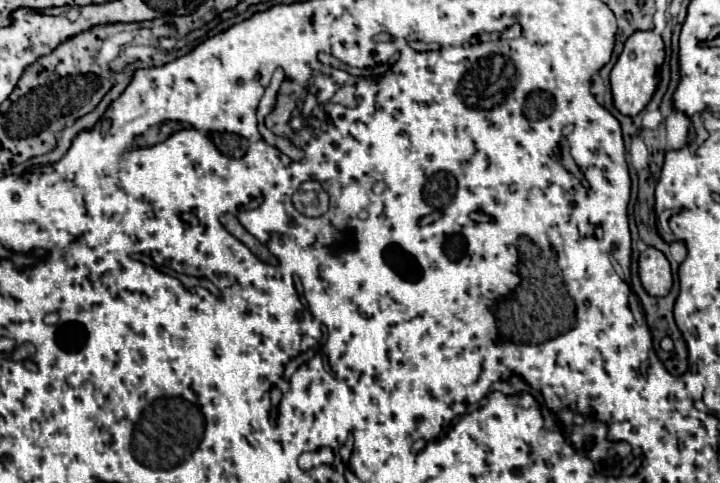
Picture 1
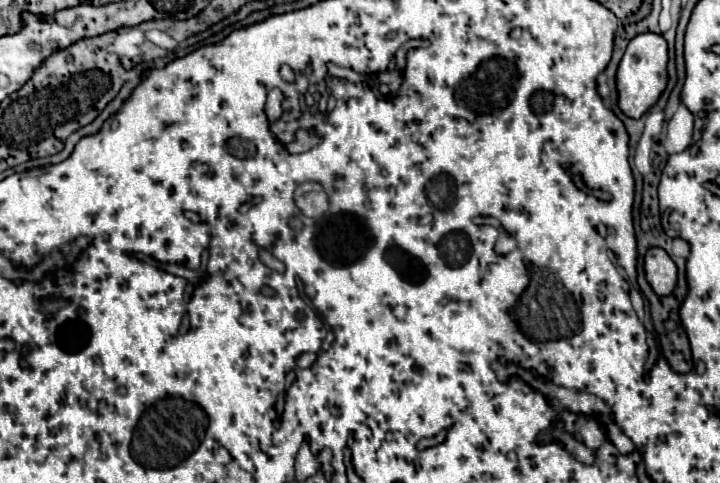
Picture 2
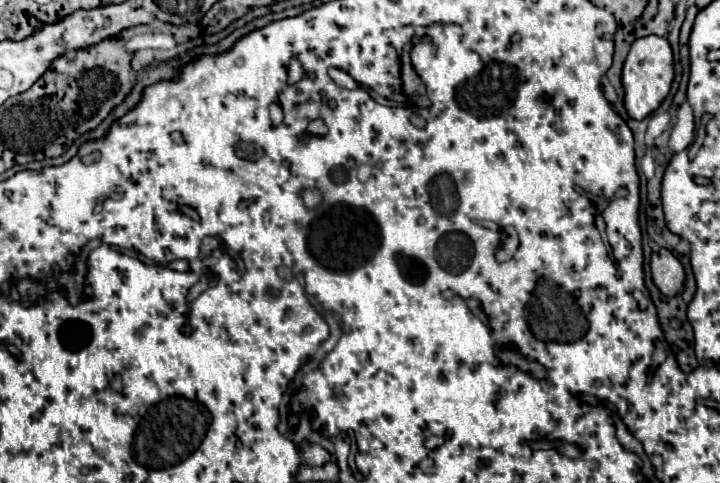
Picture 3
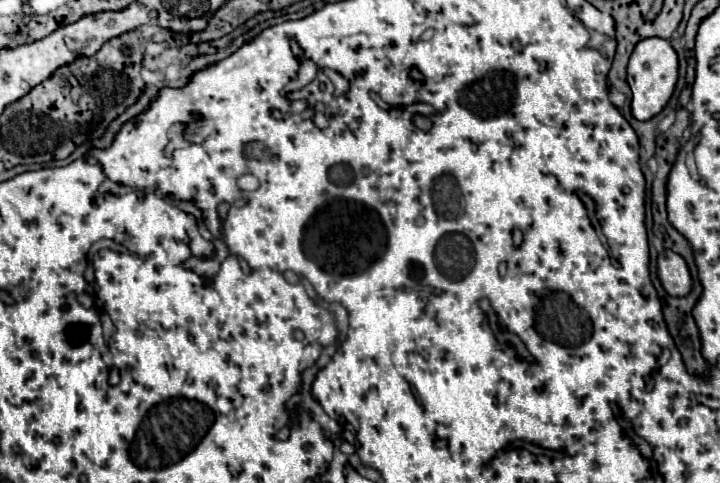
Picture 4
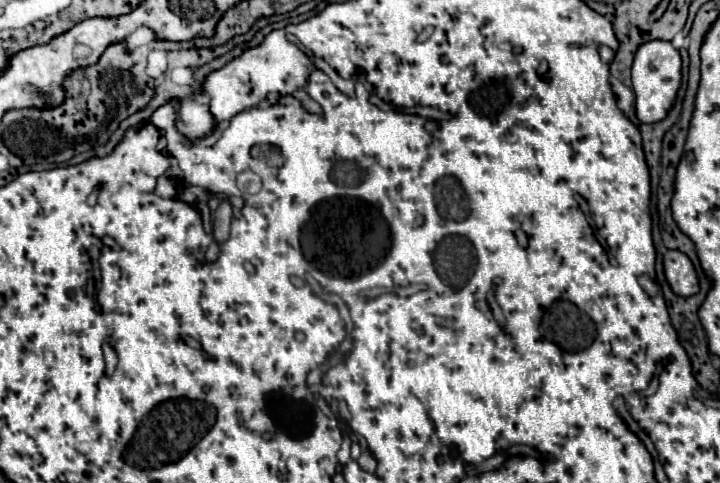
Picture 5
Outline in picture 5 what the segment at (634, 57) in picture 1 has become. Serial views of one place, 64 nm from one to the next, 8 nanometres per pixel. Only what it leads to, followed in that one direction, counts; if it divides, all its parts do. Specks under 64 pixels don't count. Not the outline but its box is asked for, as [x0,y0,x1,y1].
[632,40,682,124]

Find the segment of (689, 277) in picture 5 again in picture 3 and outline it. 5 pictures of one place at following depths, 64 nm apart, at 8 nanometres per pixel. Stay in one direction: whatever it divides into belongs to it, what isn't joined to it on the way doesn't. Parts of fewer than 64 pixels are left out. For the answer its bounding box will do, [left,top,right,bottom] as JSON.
[652,248,684,296]

